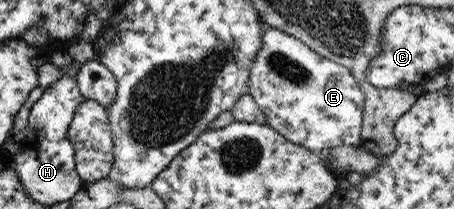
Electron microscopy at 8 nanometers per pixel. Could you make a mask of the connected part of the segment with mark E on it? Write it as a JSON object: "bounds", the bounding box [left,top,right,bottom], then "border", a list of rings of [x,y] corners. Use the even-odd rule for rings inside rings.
{"bounds":[248,25,364,152],"border":[[[263,25],[261,45],[252,60],[248,83],[249,94],[262,110],[266,124],[272,126],[287,141],[310,151],[323,152],[342,145],[359,145],[364,109],[364,92],[348,69],[322,57],[302,41],[284,31]]]}

